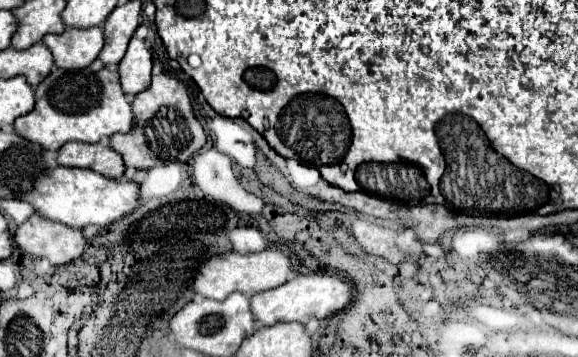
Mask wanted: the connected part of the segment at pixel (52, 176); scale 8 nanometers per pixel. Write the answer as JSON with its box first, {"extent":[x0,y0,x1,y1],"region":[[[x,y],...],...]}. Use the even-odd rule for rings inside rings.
{"extent":[22,168,140,230],"region":[[[48,168],[44,176],[34,182],[32,192],[24,194],[22,200],[30,202],[38,214],[48,220],[62,222],[70,228],[82,230],[84,226],[108,226],[124,214],[132,212],[140,202],[140,184],[132,180],[104,178],[98,172],[82,168]]]}

